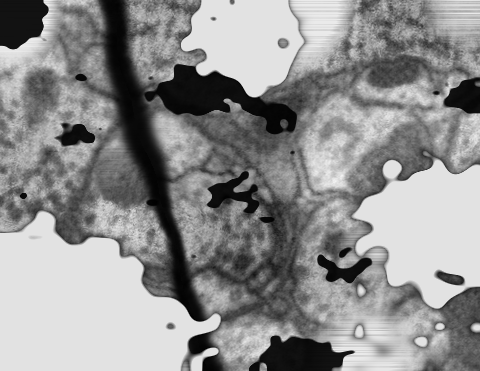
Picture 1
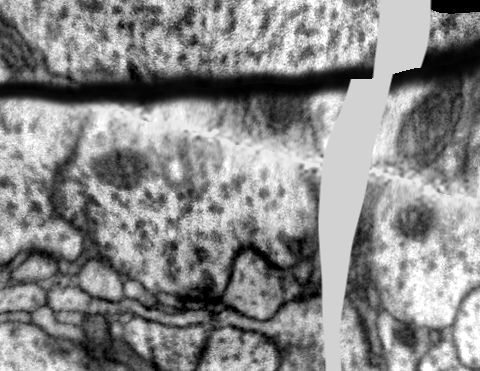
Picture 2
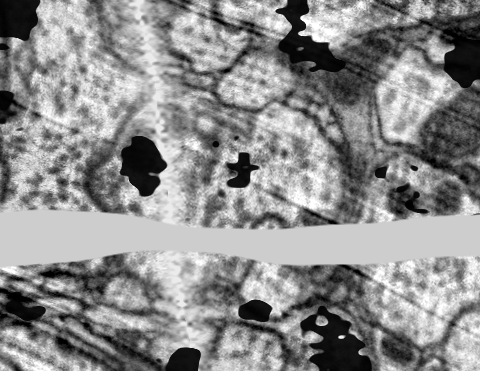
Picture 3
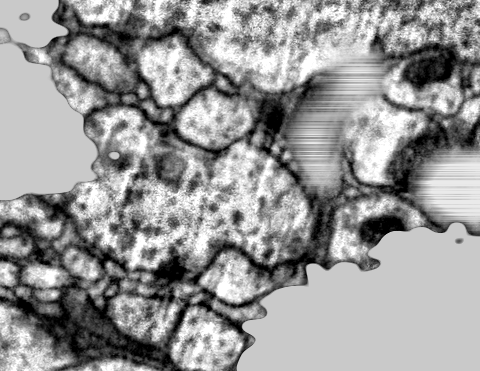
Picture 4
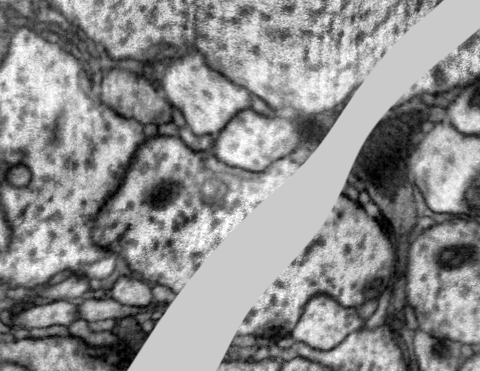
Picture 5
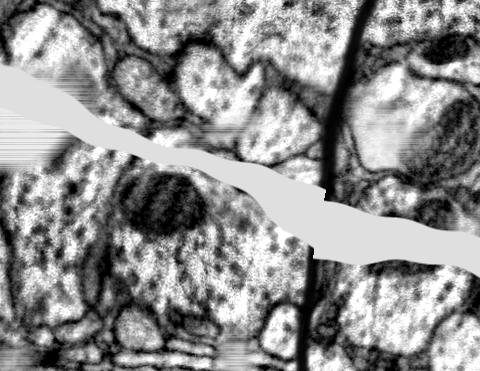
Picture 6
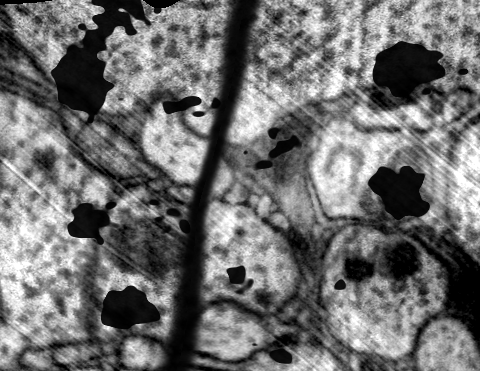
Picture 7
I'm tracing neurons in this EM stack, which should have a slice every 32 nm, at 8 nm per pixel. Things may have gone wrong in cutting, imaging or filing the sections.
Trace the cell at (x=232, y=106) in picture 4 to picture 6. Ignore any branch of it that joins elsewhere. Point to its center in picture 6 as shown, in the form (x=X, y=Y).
(x=279, y=130)

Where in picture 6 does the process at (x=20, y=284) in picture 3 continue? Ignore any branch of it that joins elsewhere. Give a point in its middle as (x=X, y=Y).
(x=44, y=336)

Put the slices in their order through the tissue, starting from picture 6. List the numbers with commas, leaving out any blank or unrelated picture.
6, 1, 7, 3, 2, 5, 4

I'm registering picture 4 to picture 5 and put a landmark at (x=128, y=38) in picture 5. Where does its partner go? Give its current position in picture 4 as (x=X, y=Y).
(x=105, y=8)

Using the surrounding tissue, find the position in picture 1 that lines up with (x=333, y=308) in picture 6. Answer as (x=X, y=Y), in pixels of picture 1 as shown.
(x=288, y=282)

